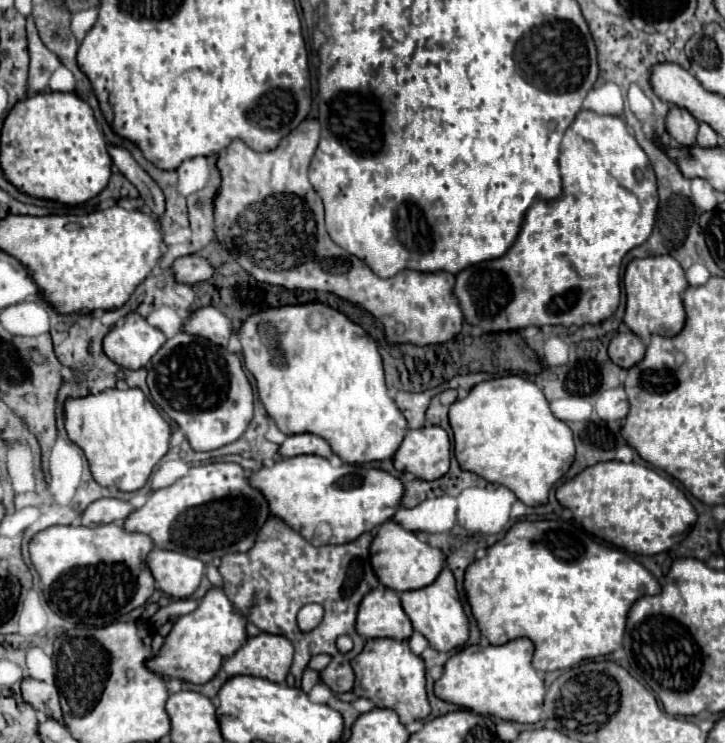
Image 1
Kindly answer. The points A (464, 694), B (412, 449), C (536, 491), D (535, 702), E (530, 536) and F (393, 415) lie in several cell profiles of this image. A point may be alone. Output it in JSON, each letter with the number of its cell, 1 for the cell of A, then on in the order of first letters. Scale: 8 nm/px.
{"A":1,"B":2,"C":3,"D":1,"E":4,"F":5}

